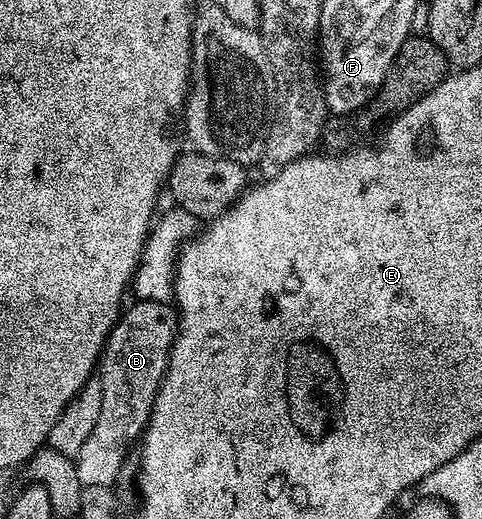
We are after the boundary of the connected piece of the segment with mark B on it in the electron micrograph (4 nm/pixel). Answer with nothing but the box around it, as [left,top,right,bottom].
[75,300,178,487]

